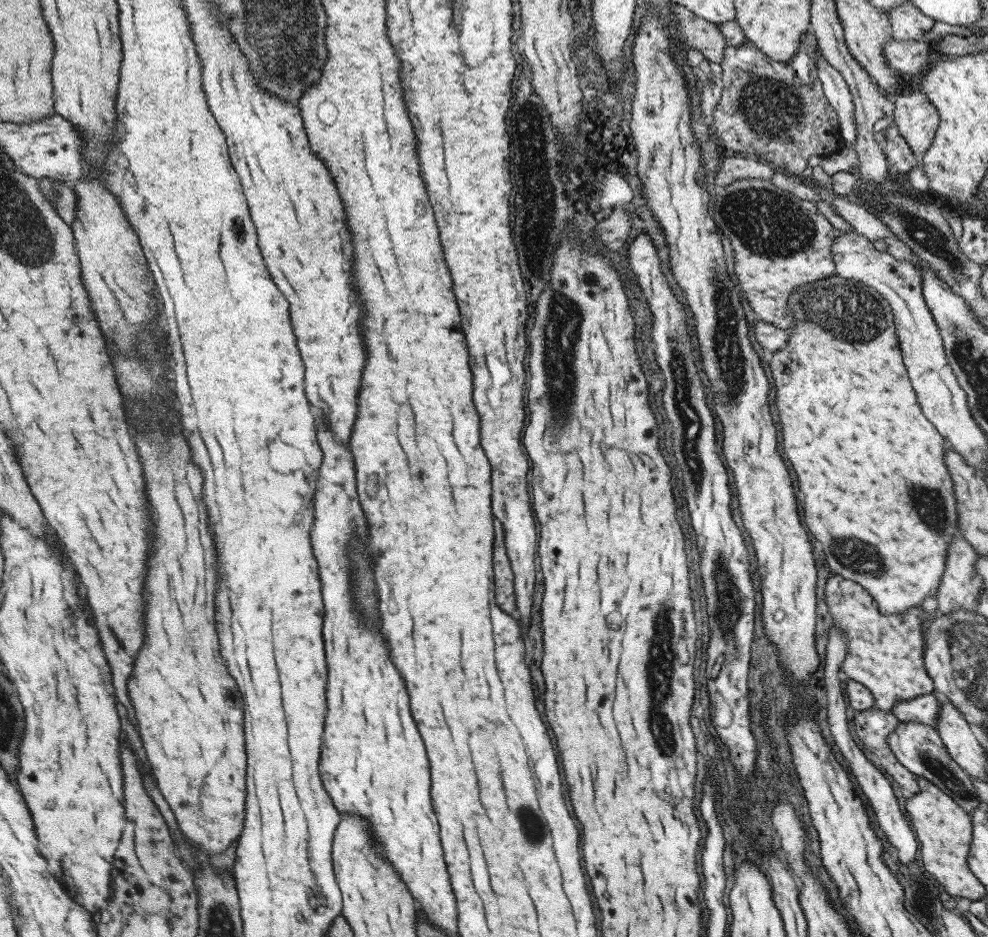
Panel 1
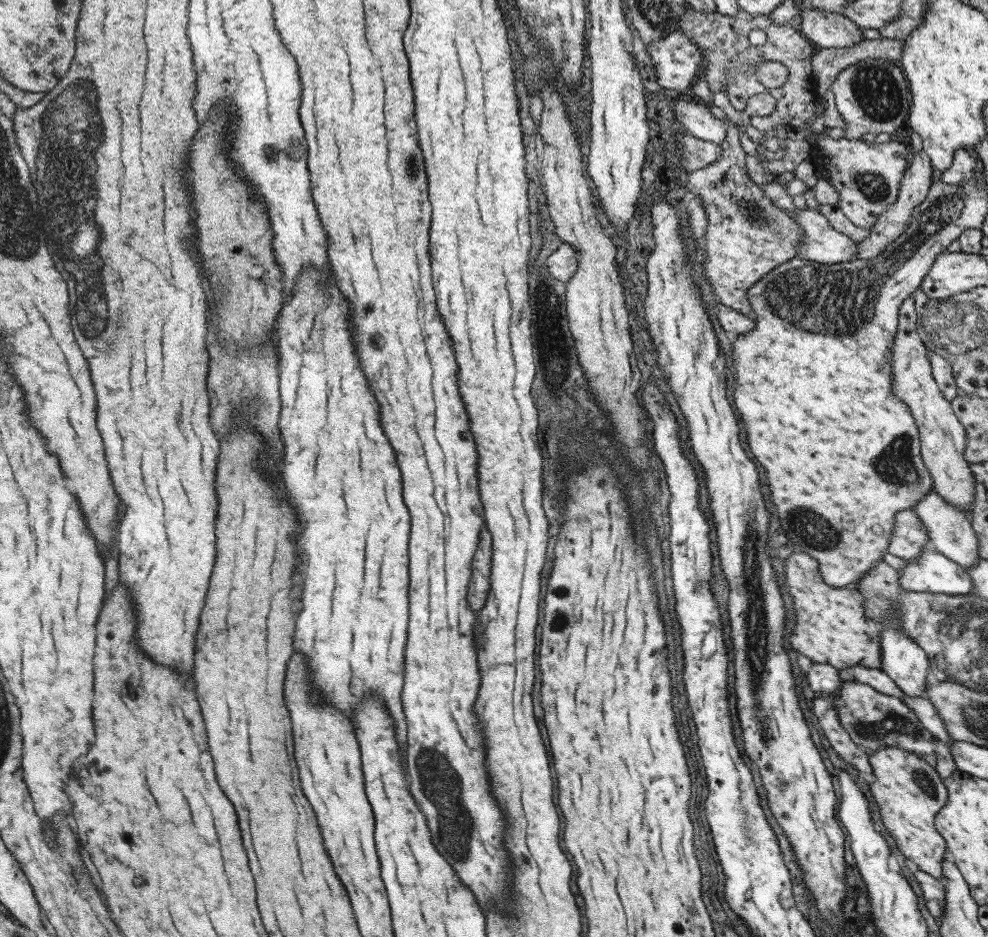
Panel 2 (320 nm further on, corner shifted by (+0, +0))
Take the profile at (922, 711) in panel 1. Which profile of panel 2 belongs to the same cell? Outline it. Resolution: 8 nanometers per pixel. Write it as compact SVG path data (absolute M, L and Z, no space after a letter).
M850 666L838 669L838 675L842 681L853 681L866 684L877 692L898 698L902 702L903 692L883 671L864 666Z

